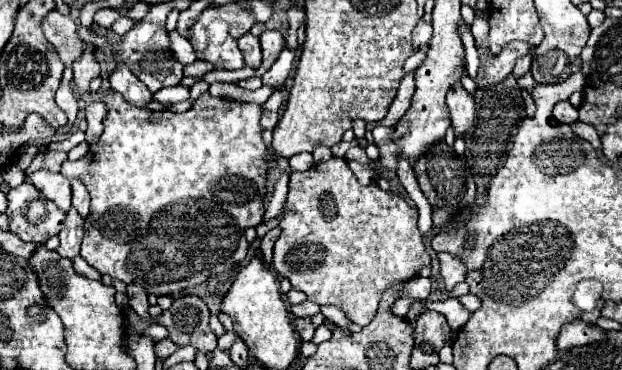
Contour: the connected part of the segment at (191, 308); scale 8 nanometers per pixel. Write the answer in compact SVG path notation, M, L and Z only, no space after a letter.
M178 296L164 314L154 320L168 328L170 338L178 346L192 344L210 354L216 348L216 334L208 326L210 310L198 296Z

